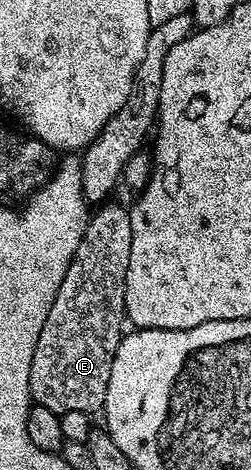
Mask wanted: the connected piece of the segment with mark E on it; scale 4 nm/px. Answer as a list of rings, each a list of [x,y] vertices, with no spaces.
[[[101,205],[97,209],[101,210],[89,217],[78,252],[74,254],[74,260],[66,270],[66,276],[62,278],[60,290],[54,296],[54,304],[50,304],[46,324],[42,324],[42,332],[38,332],[38,344],[34,344],[34,360],[30,360],[30,392],[33,403],[42,408],[50,408],[59,415],[66,412],[92,414],[103,407],[106,388],[110,384],[110,368],[126,330],[124,293],[132,243],[130,210],[127,205],[108,205]]]

